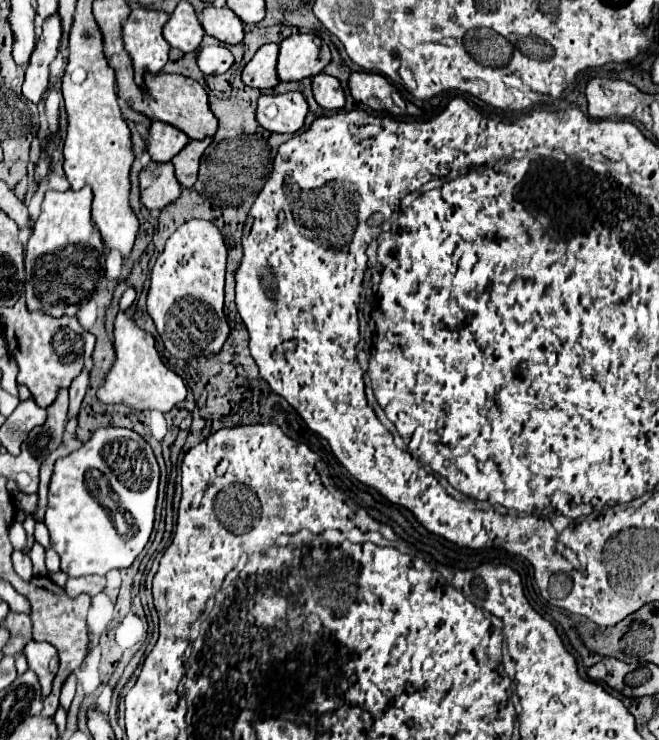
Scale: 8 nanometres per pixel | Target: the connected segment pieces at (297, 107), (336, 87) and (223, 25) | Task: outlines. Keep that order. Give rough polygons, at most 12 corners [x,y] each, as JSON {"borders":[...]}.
{"borders":[[[302,92],[262,96],[256,120],[270,132],[298,132]],[[312,78],[316,102],[326,110],[342,110],[346,94],[338,78]],[[206,6],[200,22],[224,44],[244,40],[244,22],[228,6]]]}

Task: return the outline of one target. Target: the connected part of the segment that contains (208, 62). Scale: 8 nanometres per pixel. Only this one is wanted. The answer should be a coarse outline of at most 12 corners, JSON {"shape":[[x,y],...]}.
{"shape":[[220,46],[198,50],[204,74],[224,74],[234,64],[232,52]]}

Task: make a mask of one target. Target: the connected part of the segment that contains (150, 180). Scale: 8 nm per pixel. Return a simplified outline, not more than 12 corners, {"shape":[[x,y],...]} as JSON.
{"shape":[[146,166],[142,202],[162,210],[180,198],[174,166]]}

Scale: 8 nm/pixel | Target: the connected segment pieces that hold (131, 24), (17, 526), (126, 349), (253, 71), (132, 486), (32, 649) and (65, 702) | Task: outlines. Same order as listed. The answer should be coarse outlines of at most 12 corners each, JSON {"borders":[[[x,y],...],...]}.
{"borders":[[[138,8],[124,22],[124,48],[136,84],[160,74],[170,46],[166,12]],[[22,522],[10,528],[10,542],[14,550],[26,548],[26,530]],[[122,310],[102,402],[170,412],[184,380]],[[264,44],[242,70],[260,90],[280,82],[278,44]],[[128,428],[58,458],[44,522],[70,578],[128,568],[160,470]],[[28,642],[24,656],[42,684],[52,690],[58,650],[48,642]],[[68,676],[60,696],[60,706],[70,710],[76,694],[76,676]]]}

